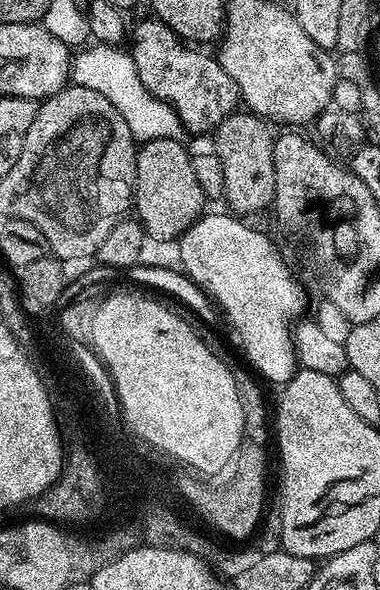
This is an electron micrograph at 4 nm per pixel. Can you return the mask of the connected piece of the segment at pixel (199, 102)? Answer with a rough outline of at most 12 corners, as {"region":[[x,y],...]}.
{"region":[[155,19],[132,62],[189,134],[211,134],[240,92],[215,56]]}

